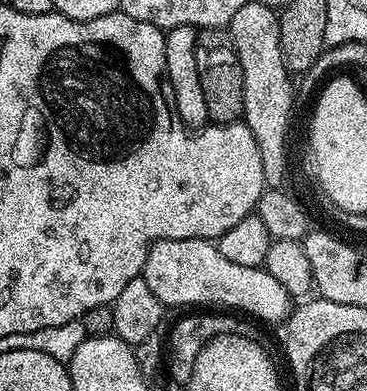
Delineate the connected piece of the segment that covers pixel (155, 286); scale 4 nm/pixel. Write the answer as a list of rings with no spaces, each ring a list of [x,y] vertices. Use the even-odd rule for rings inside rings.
[[[157,240],[147,250],[141,278],[164,306],[171,304],[216,304],[219,310],[248,312],[275,324],[286,321],[293,297],[269,274],[253,266],[237,266],[221,255],[218,243],[209,240]]]

